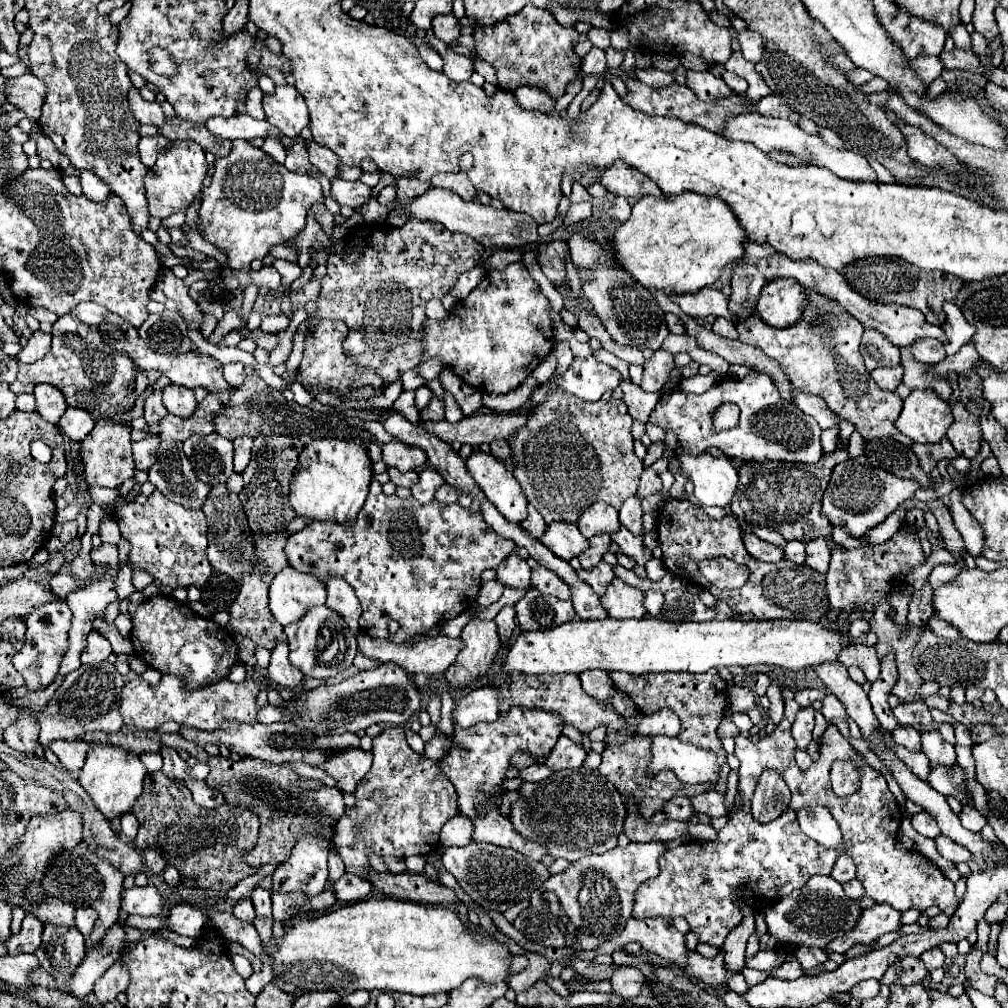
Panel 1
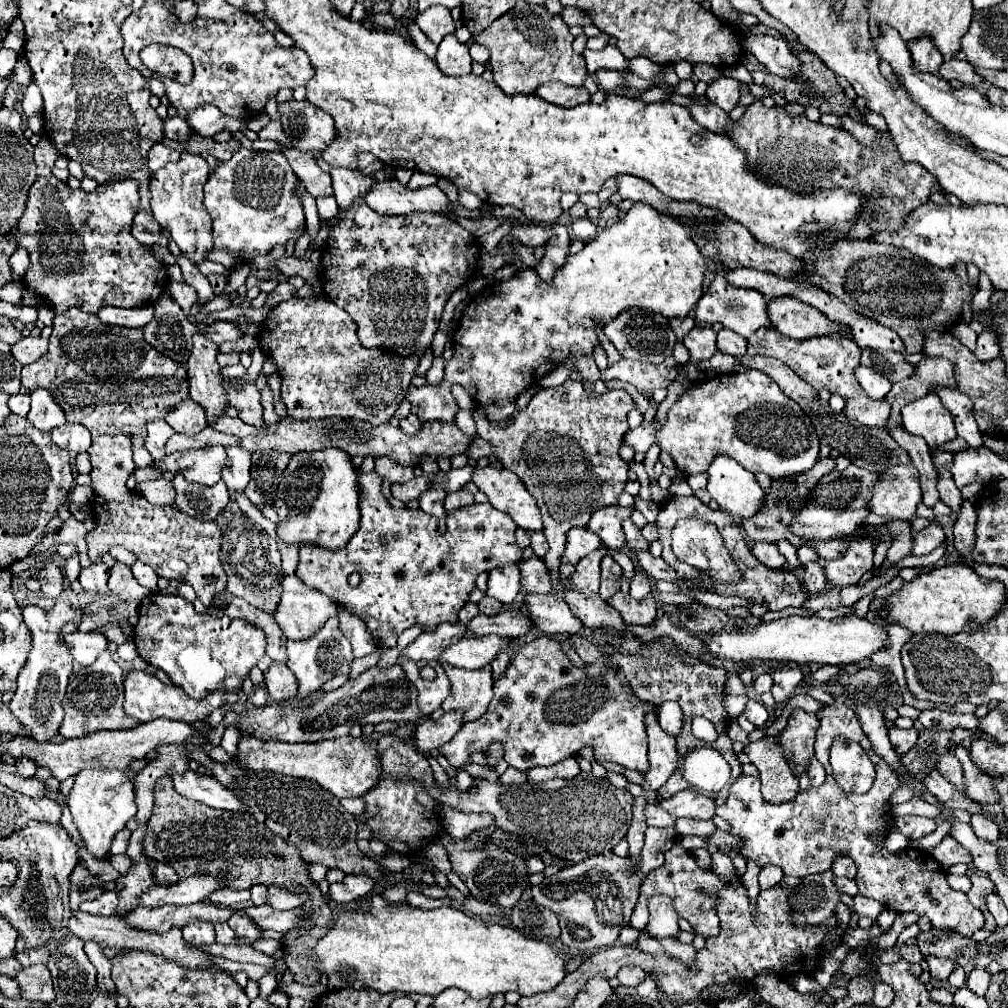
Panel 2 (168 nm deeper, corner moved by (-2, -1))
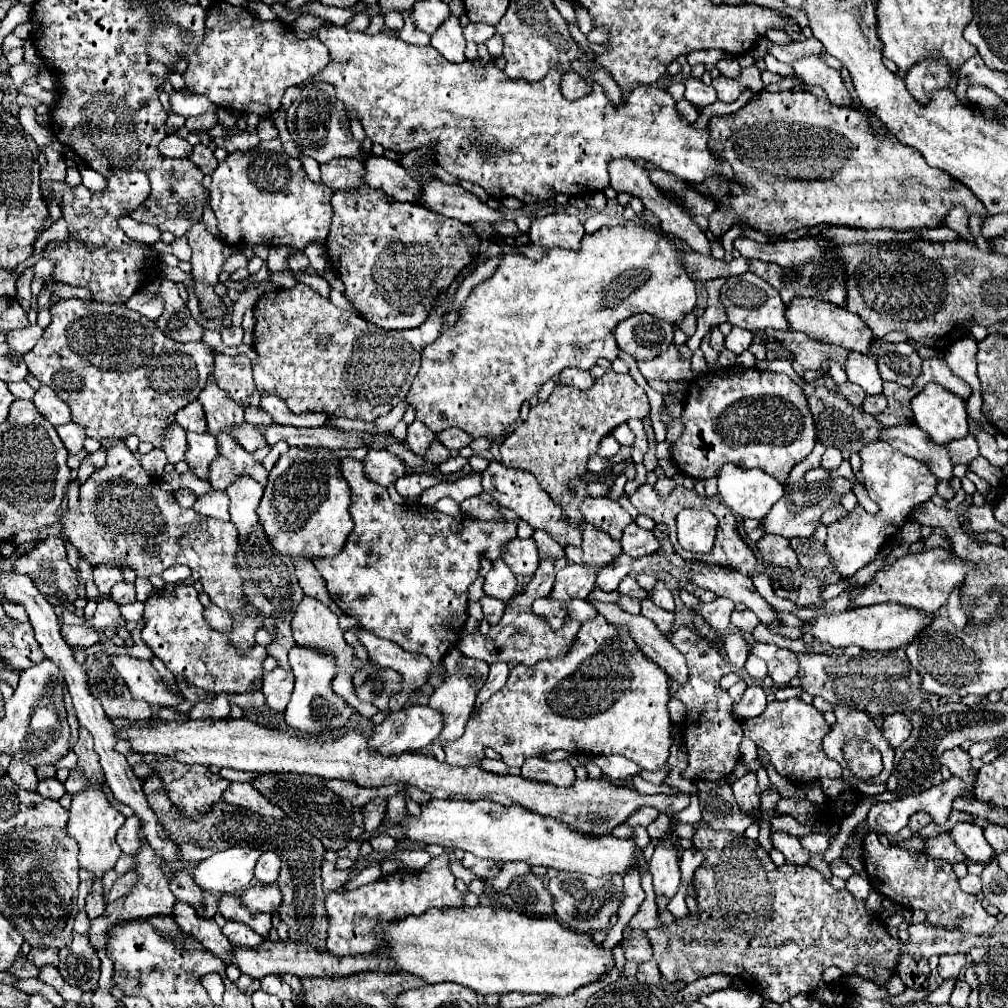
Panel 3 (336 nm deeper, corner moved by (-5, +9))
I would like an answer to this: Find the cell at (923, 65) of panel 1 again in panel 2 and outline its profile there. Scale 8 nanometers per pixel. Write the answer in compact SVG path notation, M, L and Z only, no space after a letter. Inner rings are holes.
M950 59L946 63L940 65L940 77L946 81L958 79L962 85L978 85L982 83L982 77L978 73L974 73L974 67L966 61L958 61L958 59Z

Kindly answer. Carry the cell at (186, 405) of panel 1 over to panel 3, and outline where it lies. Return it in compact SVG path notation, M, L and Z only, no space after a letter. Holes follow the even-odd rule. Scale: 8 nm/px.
M199 401L189 403L187 407L183 407L177 415L175 415L177 423L185 429L185 431L193 431L193 433L205 433L207 431L207 421L205 421L205 413L203 407L199 405Z

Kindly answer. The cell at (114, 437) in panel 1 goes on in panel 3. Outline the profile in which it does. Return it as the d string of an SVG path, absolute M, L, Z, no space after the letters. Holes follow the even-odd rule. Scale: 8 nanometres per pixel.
M103 441L103 447L107 449L107 463L105 467L97 469L93 475L89 475L79 489L79 507L75 511L65 509L61 515L61 525L63 525L63 535L67 541L79 551L83 559L91 563L91 567L99 565L115 565L119 569L133 569L137 577L151 577L151 575L161 575L167 567L175 563L185 563L191 571L199 573L203 591L209 595L211 603L227 609L227 613L233 619L233 629L229 631L229 641L239 647L239 651L247 651L253 647L255 633L263 627L263 621L257 615L245 615L243 609L249 603L247 595L243 593L243 579L237 573L237 535L235 527L231 523L223 523L221 519L207 519L205 515L199 515L195 509L183 509L173 493L163 491L159 487L159 481L149 475L143 465L135 459L135 455L125 447L123 441Z

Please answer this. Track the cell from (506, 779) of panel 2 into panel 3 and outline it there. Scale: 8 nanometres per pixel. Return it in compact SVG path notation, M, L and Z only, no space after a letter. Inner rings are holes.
M483 759L481 761L481 769L489 771L489 773L497 773L497 775L505 775L507 773L507 765L503 761L495 761L495 759Z

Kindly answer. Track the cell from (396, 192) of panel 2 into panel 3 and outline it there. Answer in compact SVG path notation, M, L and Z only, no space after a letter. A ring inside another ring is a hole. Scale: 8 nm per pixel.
M435 179L435 183L423 183L423 205L435 213L459 219L461 223L493 223L503 219L501 209L491 209L471 191L459 185L447 185L439 179Z

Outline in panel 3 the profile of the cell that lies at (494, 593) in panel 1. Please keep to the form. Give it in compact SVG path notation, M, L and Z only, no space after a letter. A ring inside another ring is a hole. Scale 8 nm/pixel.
M483 597L481 599L481 607L483 607L483 615L485 619L489 621L489 625L497 625L503 617L503 611L505 611L505 603L499 601L499 599L493 599L493 597Z

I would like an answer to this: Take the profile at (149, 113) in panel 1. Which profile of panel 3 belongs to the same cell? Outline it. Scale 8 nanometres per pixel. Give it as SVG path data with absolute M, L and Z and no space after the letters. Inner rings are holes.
M203 113L199 117L189 117L185 127L189 131L209 131L209 129L215 127L215 123L217 123L217 115L215 113Z

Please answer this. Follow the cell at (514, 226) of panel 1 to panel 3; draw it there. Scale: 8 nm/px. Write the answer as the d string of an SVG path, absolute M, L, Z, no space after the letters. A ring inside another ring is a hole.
M553 213L531 223L531 241L541 247L563 247L563 249L581 249L581 239L585 235L583 223L575 215Z

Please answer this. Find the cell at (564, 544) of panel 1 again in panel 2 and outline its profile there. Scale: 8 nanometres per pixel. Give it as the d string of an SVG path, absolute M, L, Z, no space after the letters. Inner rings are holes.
M570 529L566 549L564 549L560 561L562 563L578 563L582 557L592 553L600 545L602 545L600 537L596 537L592 531L588 531L588 529Z

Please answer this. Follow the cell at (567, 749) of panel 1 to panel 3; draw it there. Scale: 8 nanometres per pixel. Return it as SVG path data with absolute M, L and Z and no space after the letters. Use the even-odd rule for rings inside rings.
M531 757L521 767L523 779L535 779L539 783L551 783L557 787L569 787L575 781L575 771L567 761L549 763L541 757Z

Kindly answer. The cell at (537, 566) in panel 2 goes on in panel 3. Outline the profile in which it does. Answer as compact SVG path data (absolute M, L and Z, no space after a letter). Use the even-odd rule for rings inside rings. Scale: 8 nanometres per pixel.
M511 539L503 545L501 559L515 575L533 575L539 565L539 555L533 539Z

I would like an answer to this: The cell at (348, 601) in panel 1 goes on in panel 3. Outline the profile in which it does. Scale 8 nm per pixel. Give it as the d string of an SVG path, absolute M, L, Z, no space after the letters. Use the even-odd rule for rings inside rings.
M339 615L339 625L341 625L343 631L347 631L347 629L355 629L355 633L359 635L359 641L365 645L365 649L367 649L371 661L379 663L379 667L387 667L387 669L399 671L399 675L401 675L401 679L403 680L403 689L400 693L393 694L390 698L389 709L392 712L401 710L404 704L408 701L411 691L413 691L413 689L421 689L421 687L429 681L429 677L431 677L433 673L445 675L445 665L443 665L443 663L437 667L437 665L433 665L433 663L431 663L425 655L421 655L421 653L405 651L403 647L395 645L393 641L375 637L375 635L371 635L371 631L363 631L363 629L355 623L355 619L351 619L349 615Z

